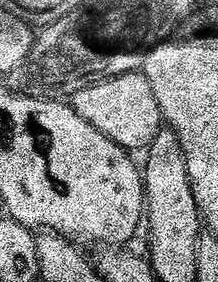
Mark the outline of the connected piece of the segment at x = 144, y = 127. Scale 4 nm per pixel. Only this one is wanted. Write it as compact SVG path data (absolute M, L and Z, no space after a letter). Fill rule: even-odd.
M141 70L104 80L95 86L87 86L71 97L71 103L83 122L91 122L99 134L111 138L111 142L126 150L148 149L150 142L163 130L159 102L155 102L151 82L147 82Z

